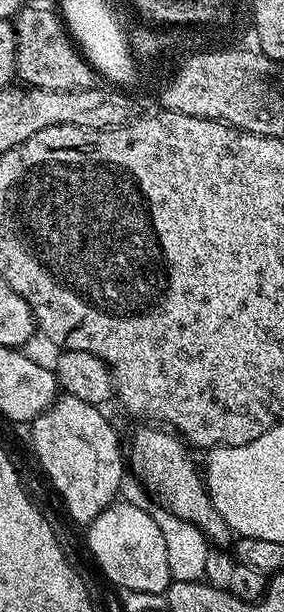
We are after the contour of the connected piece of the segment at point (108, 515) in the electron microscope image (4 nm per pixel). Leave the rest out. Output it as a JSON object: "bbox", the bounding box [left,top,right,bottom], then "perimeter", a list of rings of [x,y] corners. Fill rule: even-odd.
{"bbox":[86,502,172,596],"perimeter":[[[113,502],[87,525],[86,532],[88,548],[97,566],[104,571],[105,578],[117,584],[120,590],[158,596],[172,583],[170,562],[166,558],[166,538],[162,538],[162,530],[158,530],[158,522],[154,522],[148,508],[127,502]]]}

